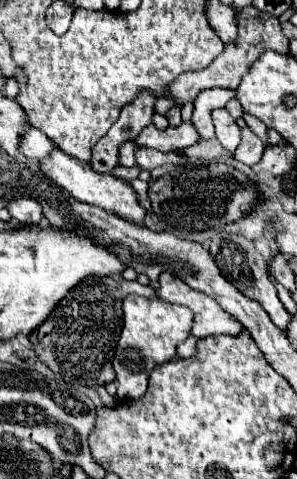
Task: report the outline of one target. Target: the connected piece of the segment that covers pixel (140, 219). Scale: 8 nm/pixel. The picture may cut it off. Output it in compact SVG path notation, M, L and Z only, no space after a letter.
M56 149L52 151L52 155L48 159L44 159L44 163L40 163L42 171L46 171L46 175L56 181L62 189L66 189L74 199L80 199L82 203L88 203L88 205L96 205L100 209L106 209L114 215L118 215L120 219L126 219L134 225L140 225L144 227L144 217L146 217L146 209L138 203L138 197L136 197L136 191L130 187L128 181L124 179L118 179L114 175L102 175L102 173L96 173L90 163L84 163L84 161L78 161L78 159L72 159L70 155L66 155L64 151Z

